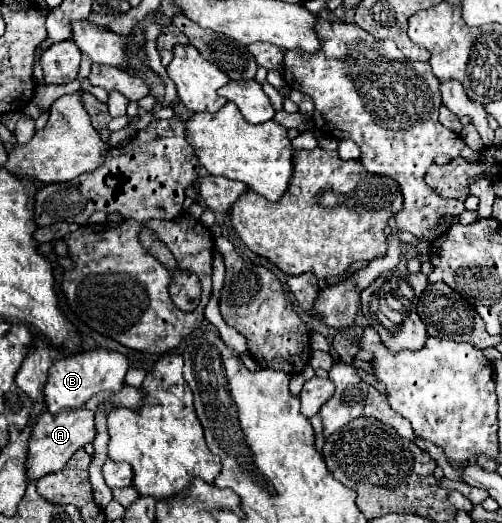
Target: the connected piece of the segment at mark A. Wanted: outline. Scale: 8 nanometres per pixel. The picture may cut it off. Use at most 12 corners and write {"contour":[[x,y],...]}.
{"contour":[[89,401],[41,413],[29,443],[31,481],[61,471],[93,443]]}

